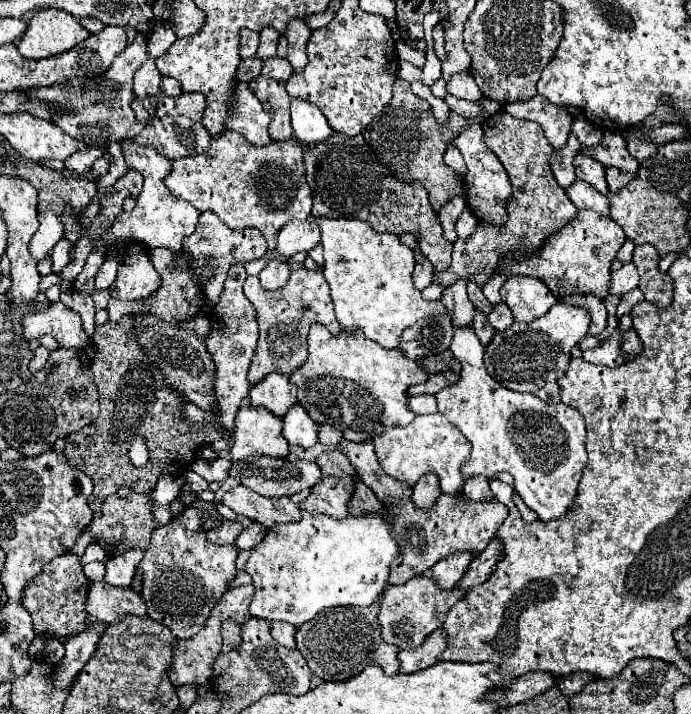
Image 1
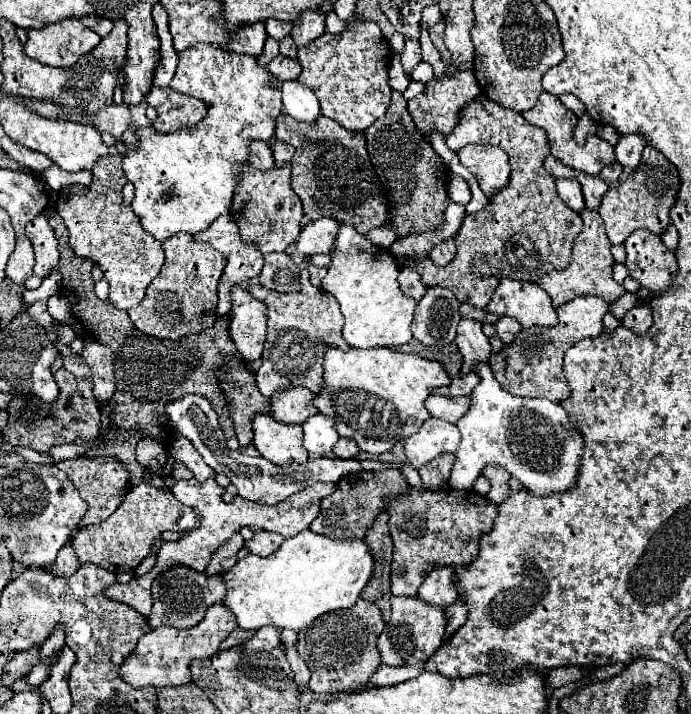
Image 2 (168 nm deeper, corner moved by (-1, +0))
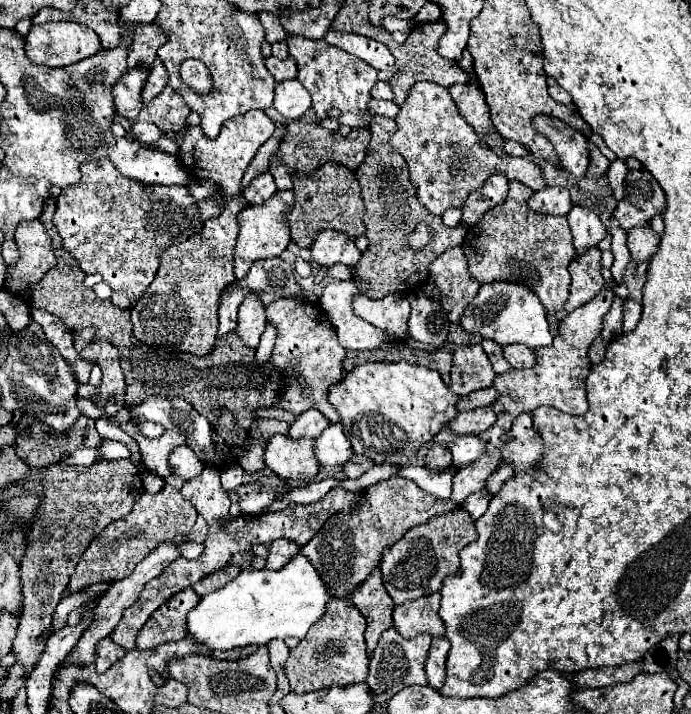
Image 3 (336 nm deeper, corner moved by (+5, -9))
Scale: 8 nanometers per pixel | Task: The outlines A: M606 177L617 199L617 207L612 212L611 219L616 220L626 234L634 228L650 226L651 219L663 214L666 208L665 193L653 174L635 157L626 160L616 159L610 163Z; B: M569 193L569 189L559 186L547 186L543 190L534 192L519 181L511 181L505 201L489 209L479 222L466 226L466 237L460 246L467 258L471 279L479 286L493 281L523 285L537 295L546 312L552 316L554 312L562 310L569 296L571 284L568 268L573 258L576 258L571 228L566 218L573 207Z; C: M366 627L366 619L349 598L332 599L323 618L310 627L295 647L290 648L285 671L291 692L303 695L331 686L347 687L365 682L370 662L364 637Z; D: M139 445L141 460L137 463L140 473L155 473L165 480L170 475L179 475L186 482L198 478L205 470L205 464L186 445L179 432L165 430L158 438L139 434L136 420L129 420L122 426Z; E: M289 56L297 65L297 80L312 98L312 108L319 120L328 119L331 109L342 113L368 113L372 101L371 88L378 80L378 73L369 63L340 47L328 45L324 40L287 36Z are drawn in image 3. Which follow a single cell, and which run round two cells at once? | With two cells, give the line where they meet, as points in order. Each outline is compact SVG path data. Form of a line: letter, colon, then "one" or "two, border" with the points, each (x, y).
A: two, border (626, 160), (627, 172), (623, 181), (623, 196), (617, 201)
B: two, border (533, 191), (527, 200), (527, 205), (532, 210), (565, 216)
C: one
D: two, border (185, 444), (176, 446), (168, 454), (168, 467), (172, 473)
E: one

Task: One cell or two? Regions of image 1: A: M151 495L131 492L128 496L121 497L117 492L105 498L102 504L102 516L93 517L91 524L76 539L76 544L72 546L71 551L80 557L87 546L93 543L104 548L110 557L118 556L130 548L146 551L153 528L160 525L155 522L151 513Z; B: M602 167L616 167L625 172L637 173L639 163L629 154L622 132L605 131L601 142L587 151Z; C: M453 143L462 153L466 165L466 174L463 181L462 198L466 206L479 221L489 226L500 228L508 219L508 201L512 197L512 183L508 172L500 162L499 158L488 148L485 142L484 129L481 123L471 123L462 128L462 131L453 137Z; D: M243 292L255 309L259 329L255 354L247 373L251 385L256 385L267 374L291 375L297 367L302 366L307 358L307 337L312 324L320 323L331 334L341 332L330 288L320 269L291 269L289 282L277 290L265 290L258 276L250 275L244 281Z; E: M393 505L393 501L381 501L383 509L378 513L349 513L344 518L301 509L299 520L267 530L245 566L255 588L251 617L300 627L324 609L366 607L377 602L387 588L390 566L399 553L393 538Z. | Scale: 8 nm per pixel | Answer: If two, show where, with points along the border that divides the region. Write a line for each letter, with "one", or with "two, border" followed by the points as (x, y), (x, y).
A: one
B: one
C: one
D: one
E: one

